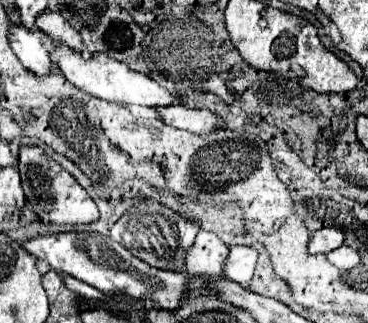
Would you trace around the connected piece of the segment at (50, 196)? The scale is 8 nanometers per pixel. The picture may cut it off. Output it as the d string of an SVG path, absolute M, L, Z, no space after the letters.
M21 146L17 168L21 174L25 198L45 224L87 224L99 218L97 204L85 192L85 188L81 188L81 184L41 146Z

